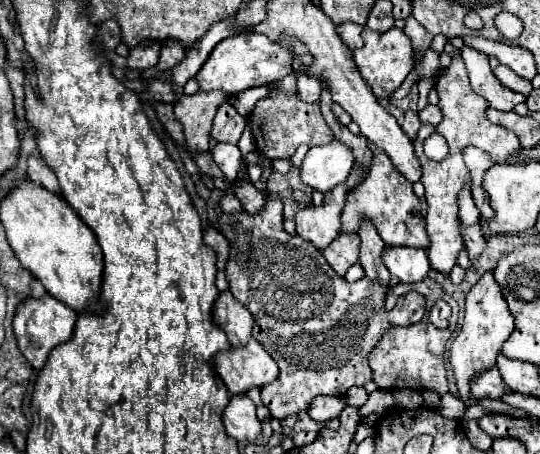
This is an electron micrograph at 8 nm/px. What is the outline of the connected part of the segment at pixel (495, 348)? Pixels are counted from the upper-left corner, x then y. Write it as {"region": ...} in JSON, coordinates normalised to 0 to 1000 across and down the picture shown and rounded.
{"region":[[[898,599],[887,621],[869,639],[865,656],[861,656],[861,700],[857,700],[857,718],[846,736],[846,744],[839,749],[835,762],[835,806],[843,815],[843,837],[850,850],[850,868],[854,877],[869,877],[869,846],[872,833],[883,828],[887,819],[917,806],[917,789],[928,775],[931,753],[939,749],[939,736],[950,731],[950,696],[943,687],[939,661],[931,652],[931,643],[924,639],[924,626],[913,612],[913,599]]]}

